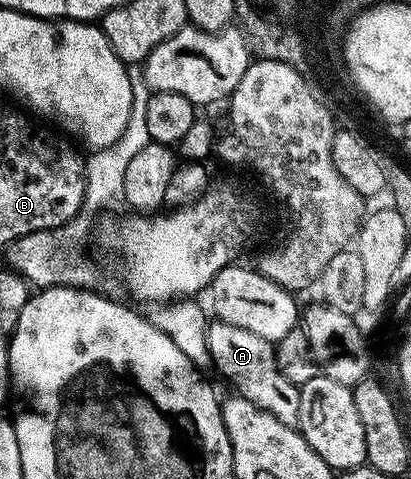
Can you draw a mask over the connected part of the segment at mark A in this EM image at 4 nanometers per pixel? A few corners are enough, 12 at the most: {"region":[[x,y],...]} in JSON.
{"region":[[213,319],[214,368],[254,406],[299,425],[300,389],[273,341]]}

